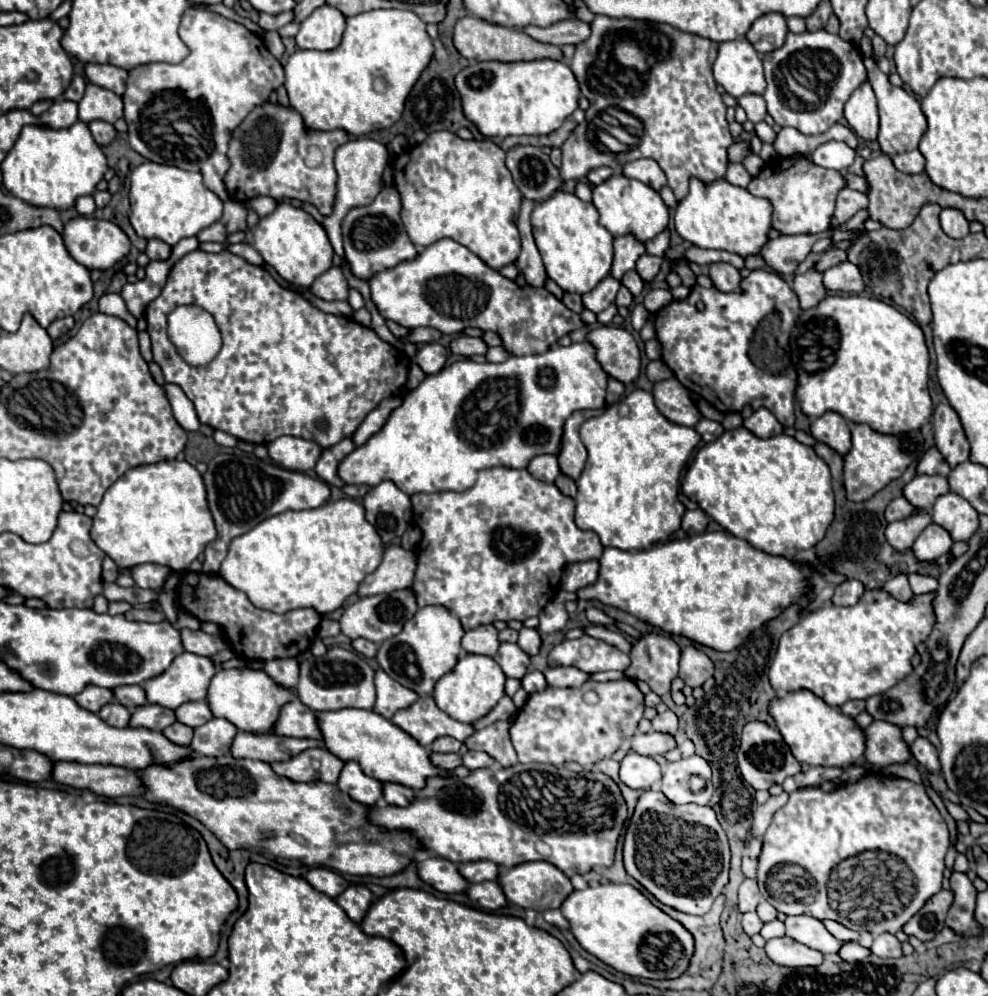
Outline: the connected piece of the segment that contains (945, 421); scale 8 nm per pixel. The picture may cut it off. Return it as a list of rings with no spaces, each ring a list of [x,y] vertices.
[[[941,403],[933,415],[933,429],[939,453],[945,457],[951,469],[969,461],[969,441],[961,427],[961,421],[949,403]]]

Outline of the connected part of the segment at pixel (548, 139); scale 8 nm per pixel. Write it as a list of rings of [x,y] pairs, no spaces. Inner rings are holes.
[[[567,117],[567,121],[561,125],[561,129],[549,133],[549,135],[541,135],[541,137],[509,137],[501,143],[503,149],[509,149],[513,145],[535,145],[535,147],[561,147],[563,141],[571,135],[571,131],[577,127],[577,123],[573,121],[573,117]]]

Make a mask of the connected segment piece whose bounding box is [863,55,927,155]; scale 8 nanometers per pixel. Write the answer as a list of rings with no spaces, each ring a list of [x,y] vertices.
[[[864,55],[864,65],[867,69],[867,75],[869,75],[869,83],[875,91],[875,97],[877,97],[877,105],[879,105],[879,119],[881,119],[881,127],[879,127],[879,145],[881,145],[881,151],[887,153],[887,155],[897,155],[897,153],[905,153],[905,151],[913,151],[917,149],[925,129],[927,129],[927,121],[925,121],[925,115],[921,111],[921,105],[919,101],[909,95],[905,89],[901,87],[893,87],[887,79],[885,73],[881,73],[877,69],[877,65],[873,60],[873,55]]]

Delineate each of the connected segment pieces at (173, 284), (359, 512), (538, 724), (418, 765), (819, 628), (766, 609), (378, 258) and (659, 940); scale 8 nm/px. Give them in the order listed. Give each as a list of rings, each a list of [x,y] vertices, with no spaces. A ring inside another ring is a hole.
[[[197,249],[181,257],[169,271],[161,295],[149,303],[145,319],[153,343],[153,359],[163,369],[165,381],[179,385],[191,399],[199,421],[257,445],[275,441],[281,435],[295,435],[317,441],[321,449],[327,449],[341,439],[353,437],[371,409],[405,387],[411,365],[407,353],[379,339],[373,329],[359,325],[351,317],[319,311],[299,293],[281,287],[263,267],[249,265],[229,251],[205,253]],[[179,305],[197,305],[213,315],[223,335],[223,347],[209,365],[193,367],[185,363],[169,341],[167,315]],[[321,421],[327,421],[329,427],[319,429]]]
[[[355,499],[329,501],[317,509],[285,511],[255,525],[229,543],[229,553],[221,563],[221,577],[243,591],[253,605],[271,613],[287,613],[299,607],[313,607],[321,615],[339,609],[357,591],[361,579],[377,569],[383,557],[383,541],[365,519],[365,507]]]
[[[631,679],[597,683],[587,681],[583,687],[577,689],[557,689],[547,687],[543,693],[531,693],[527,703],[519,709],[513,725],[511,725],[511,743],[517,751],[521,763],[549,763],[549,765],[563,765],[565,761],[577,761],[579,765],[587,767],[601,759],[611,757],[619,745],[629,739],[637,731],[637,723],[643,717],[643,693]],[[593,691],[597,701],[585,701],[585,693]]]
[[[367,709],[325,711],[317,713],[317,725],[321,729],[321,737],[327,751],[331,751],[341,761],[357,761],[365,775],[381,783],[389,781],[411,789],[421,789],[427,777],[445,775],[445,771],[437,769],[429,761],[429,751],[425,747],[421,747],[403,729],[397,729],[397,725],[393,725],[389,719],[381,717],[375,711]]]
[[[871,589],[861,595],[857,605],[851,607],[829,605],[811,611],[779,639],[779,647],[769,669],[771,687],[775,691],[809,689],[831,707],[841,707],[845,701],[851,699],[867,699],[885,693],[887,689],[897,685],[897,681],[903,681],[909,673],[913,673],[911,659],[917,651],[917,645],[929,637],[935,625],[933,613],[935,597],[937,593],[929,591],[923,595],[913,595],[909,601],[899,601],[889,593],[885,593],[883,589]]]
[[[713,531],[679,541],[661,543],[647,551],[623,551],[615,547],[605,547],[599,559],[597,581],[579,589],[577,597],[617,607],[665,633],[683,635],[715,651],[733,651],[749,637],[751,631],[759,629],[763,623],[773,619],[791,603],[801,601],[805,593],[807,577],[797,563],[785,557],[771,557],[763,551],[757,551],[747,541],[731,533]]]
[[[393,187],[381,189],[381,193],[375,197],[371,205],[351,209],[347,217],[343,219],[343,245],[345,245],[345,257],[351,265],[351,271],[359,279],[369,279],[375,273],[381,273],[401,261],[409,261],[417,257],[417,249],[409,241],[405,227],[401,223],[401,199],[399,193]]]
[[[599,883],[597,887],[587,887],[581,891],[573,891],[563,903],[561,913],[569,921],[569,931],[575,935],[579,945],[591,953],[593,957],[601,959],[603,963],[611,965],[613,969],[627,973],[631,977],[647,977],[647,979],[675,979],[683,975],[693,955],[693,935],[669,915],[665,915],[659,907],[655,907],[641,891],[631,885],[621,883]]]

